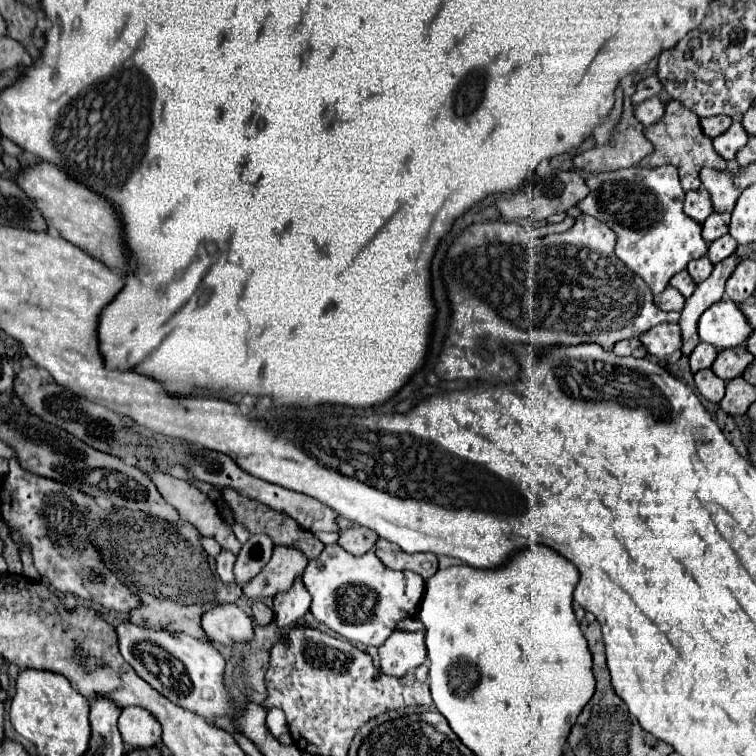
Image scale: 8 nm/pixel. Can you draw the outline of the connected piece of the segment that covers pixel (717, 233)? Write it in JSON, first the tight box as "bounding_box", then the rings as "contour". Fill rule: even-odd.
{"bounding_box":[703,212,729,244],"contour":[[[713,212],[709,216],[709,220],[703,222],[703,238],[707,240],[707,244],[711,244],[713,240],[725,236],[727,232],[729,232],[729,214]]]}

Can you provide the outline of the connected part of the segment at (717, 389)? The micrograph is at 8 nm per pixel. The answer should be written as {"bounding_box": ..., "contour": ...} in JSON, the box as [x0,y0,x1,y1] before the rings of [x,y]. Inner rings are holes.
{"bounding_box":[695,370,725,402],"contour":[[[701,370],[695,374],[695,386],[701,392],[703,398],[709,402],[719,402],[721,396],[725,394],[725,382],[715,376],[711,370]]]}

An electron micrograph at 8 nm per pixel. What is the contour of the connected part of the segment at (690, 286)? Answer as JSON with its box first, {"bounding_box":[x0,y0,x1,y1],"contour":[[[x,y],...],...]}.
{"bounding_box":[669,270,695,298],"contour":[[[683,270],[683,272],[679,272],[679,274],[675,274],[673,278],[671,278],[671,282],[669,282],[673,288],[677,288],[685,298],[689,296],[689,294],[693,294],[693,290],[695,290],[695,284],[693,284],[693,280],[691,280],[691,276],[687,274],[687,270]]]}

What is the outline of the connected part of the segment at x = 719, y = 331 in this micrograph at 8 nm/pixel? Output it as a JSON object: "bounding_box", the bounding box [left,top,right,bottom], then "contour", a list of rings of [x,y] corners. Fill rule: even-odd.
{"bounding_box":[701,300,753,350],"contour":[[[719,300],[701,316],[701,340],[713,344],[719,350],[743,344],[751,332],[753,328],[731,300]]]}

